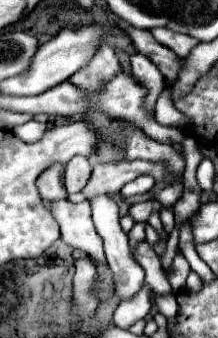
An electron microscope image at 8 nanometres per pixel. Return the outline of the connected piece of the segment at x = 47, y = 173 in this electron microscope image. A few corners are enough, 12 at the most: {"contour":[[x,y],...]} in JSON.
{"contour":[[54,162],[38,176],[44,202],[66,198],[64,166]]}

